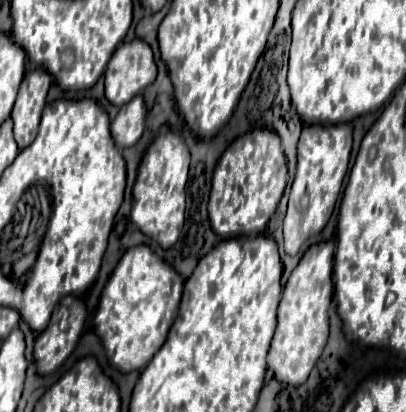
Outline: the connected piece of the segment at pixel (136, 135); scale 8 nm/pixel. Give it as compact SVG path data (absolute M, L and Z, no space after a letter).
M133 96L127 104L123 104L111 122L111 136L117 148L133 146L143 134L145 122L145 102L143 96Z

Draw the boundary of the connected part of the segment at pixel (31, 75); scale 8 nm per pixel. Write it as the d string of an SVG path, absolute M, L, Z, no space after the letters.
M35 68L27 72L21 82L21 88L11 112L11 118L15 122L13 126L15 142L19 148L25 148L35 138L49 84L51 84L51 74L45 68Z

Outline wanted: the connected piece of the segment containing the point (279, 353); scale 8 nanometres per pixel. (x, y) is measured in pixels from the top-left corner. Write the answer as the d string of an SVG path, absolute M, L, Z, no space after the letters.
M325 240L309 246L283 288L283 296L277 308L277 330L271 340L267 366L273 376L277 376L277 380L283 380L287 384L303 384L303 380L307 380L327 342L327 310L333 296L333 254L335 240Z

